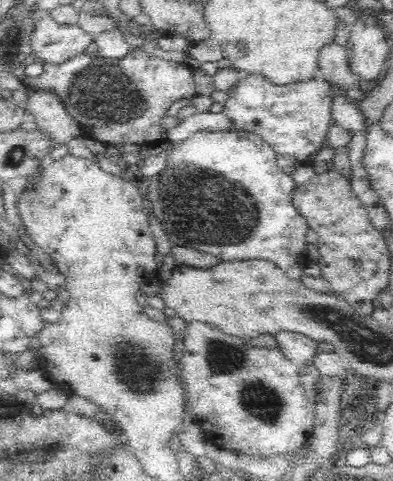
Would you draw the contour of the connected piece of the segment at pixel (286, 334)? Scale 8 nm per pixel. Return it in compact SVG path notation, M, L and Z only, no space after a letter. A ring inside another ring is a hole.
M280 330L274 334L277 347L296 364L312 365L317 344L309 336L300 332Z

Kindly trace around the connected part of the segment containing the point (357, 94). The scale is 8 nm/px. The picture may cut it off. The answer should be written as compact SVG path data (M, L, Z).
M330 44L322 48L318 58L318 67L320 77L344 91L344 95L353 104L358 105L364 99L364 92L360 88L361 78L352 73L344 47Z

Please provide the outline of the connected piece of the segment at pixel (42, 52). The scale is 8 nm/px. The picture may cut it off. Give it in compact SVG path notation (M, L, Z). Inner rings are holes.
M48 13L38 16L32 34L32 54L38 61L58 65L86 52L94 37L80 29L79 24L57 24Z

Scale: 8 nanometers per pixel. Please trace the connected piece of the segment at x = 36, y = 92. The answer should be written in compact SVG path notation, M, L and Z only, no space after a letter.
M26 86L25 108L32 114L37 128L49 132L53 144L68 143L71 139L83 135L79 122L66 111L62 98L54 89L40 89Z

